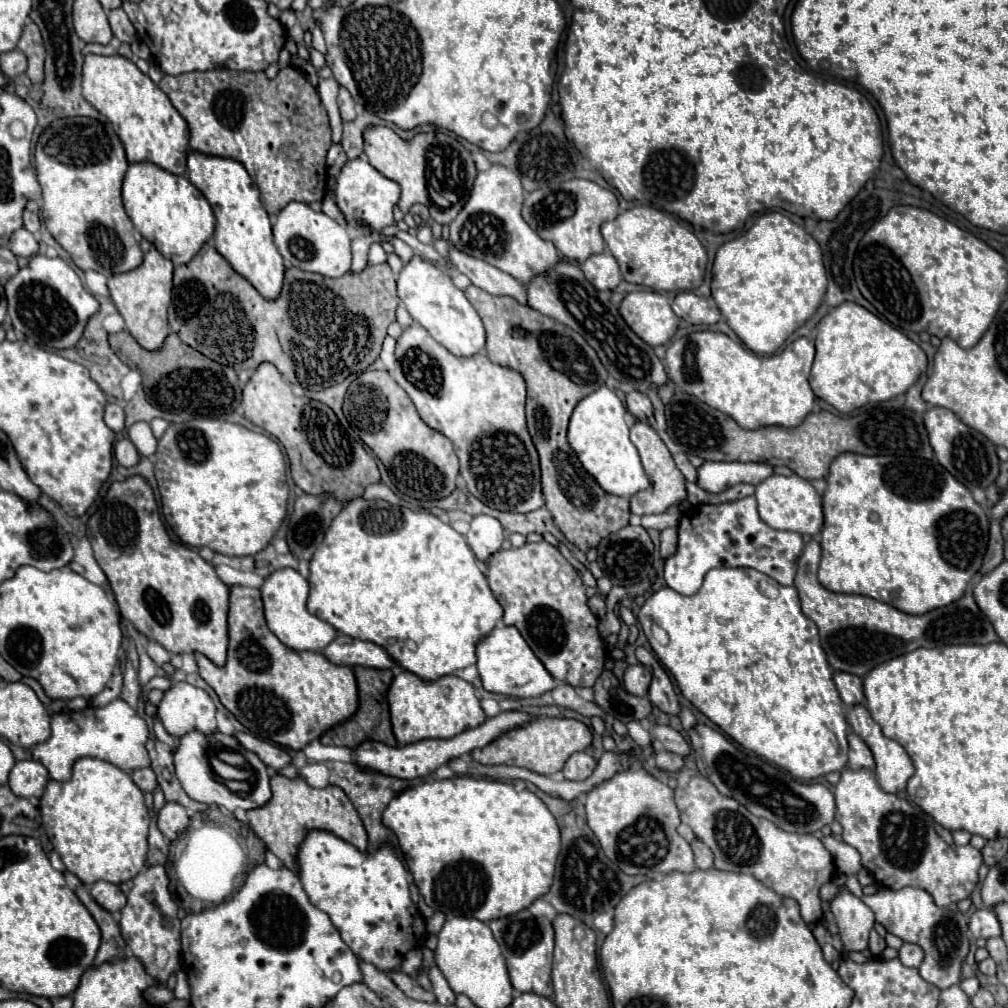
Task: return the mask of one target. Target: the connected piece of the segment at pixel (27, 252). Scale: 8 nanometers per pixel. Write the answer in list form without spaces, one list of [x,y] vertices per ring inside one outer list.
[[[21,228],[21,230],[17,230],[17,232],[11,236],[11,240],[9,240],[9,250],[11,250],[15,256],[31,258],[31,256],[37,254],[39,244],[37,244],[35,236],[33,236],[29,230]]]

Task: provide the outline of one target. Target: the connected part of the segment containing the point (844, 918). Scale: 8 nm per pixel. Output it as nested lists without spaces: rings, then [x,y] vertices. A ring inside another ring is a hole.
[[[845,874],[835,876],[835,884],[837,884],[839,892],[831,900],[831,912],[837,920],[839,936],[845,946],[843,950],[863,952],[867,948],[867,940],[869,940],[869,932],[875,924],[875,916],[861,898],[857,898],[855,894],[851,894],[847,890],[845,880],[847,880]]]

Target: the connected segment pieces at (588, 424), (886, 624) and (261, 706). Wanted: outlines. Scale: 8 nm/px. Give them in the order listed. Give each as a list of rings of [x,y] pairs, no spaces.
[[[601,386],[593,394],[585,396],[573,410],[567,430],[567,440],[581,460],[583,468],[597,480],[597,484],[615,496],[633,496],[639,490],[649,488],[647,474],[643,472],[639,452],[629,440],[629,426],[625,424],[625,406],[613,390]]]
[[[811,540],[797,566],[795,574],[795,588],[799,592],[801,600],[801,612],[813,620],[819,628],[821,646],[827,654],[829,664],[837,672],[851,672],[855,676],[865,676],[871,668],[913,652],[915,648],[941,648],[945,644],[991,644],[999,642],[999,636],[991,628],[991,622],[979,606],[973,600],[973,594],[967,592],[961,600],[931,610],[923,616],[911,616],[905,612],[899,612],[897,608],[873,600],[869,596],[857,596],[857,594],[837,594],[827,588],[823,588],[817,580],[817,564],[821,562],[821,544],[817,540]]]
[[[235,586],[229,594],[229,648],[225,666],[215,666],[207,656],[195,654],[199,676],[217,692],[221,704],[257,738],[269,740],[291,750],[301,750],[311,740],[317,740],[325,730],[341,724],[359,706],[357,682],[349,666],[331,664],[321,652],[297,652],[279,642],[279,638],[267,628],[263,616],[263,602],[259,588]]]

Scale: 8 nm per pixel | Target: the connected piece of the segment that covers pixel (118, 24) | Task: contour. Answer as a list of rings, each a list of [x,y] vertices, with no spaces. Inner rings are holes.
[[[115,8],[115,10],[109,10],[107,16],[109,16],[109,24],[111,24],[111,30],[113,30],[113,36],[117,36],[121,42],[133,42],[135,28],[129,22],[127,14],[121,8]]]

